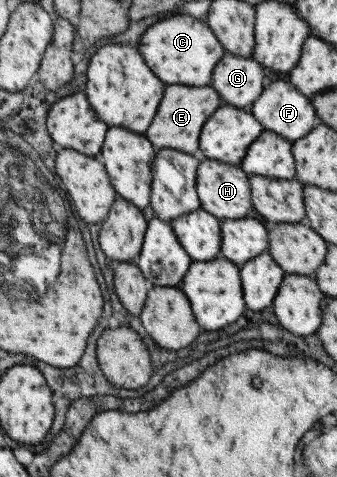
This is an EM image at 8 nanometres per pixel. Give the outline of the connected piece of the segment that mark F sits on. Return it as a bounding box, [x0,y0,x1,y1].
[249,79,318,142]

